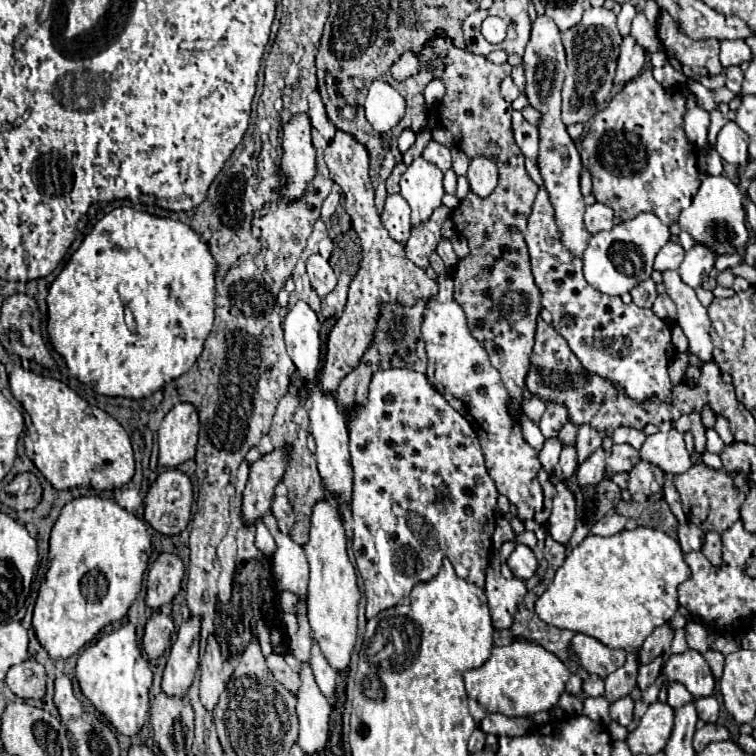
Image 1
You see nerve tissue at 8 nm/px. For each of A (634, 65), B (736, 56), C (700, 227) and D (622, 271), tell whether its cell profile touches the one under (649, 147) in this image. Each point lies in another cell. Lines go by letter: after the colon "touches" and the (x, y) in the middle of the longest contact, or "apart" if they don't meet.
A: touches (635, 76)
B: apart
C: touches (691, 198)
D: touches (646, 212)

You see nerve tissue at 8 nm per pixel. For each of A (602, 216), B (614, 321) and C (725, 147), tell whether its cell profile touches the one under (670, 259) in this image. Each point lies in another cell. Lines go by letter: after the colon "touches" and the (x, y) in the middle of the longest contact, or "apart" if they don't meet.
A: apart
B: apart
C: apart

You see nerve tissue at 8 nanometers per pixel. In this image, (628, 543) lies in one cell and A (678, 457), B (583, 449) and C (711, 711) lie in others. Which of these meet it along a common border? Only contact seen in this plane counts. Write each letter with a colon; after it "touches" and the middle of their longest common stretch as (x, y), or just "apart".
A: apart
B: apart
C: apart

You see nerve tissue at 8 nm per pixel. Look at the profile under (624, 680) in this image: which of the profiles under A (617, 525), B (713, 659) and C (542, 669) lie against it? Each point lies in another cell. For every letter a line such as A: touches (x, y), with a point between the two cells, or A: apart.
A: apart
B: apart
C: apart

